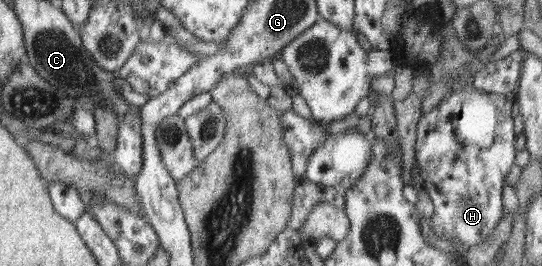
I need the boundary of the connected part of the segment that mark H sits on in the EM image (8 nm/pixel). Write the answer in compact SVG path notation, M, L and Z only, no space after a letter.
M460 91L454 95L448 94L433 110L419 119L417 125L417 140L415 144L415 157L417 158L417 167L423 179L423 188L428 192L432 203L434 203L434 215L431 217L434 231L443 239L459 239L462 243L477 245L486 236L490 235L494 227L500 221L503 215L502 189L505 184L504 177L510 171L510 167L515 163L515 155L518 150L515 148L516 134L514 133L514 118L512 118L512 105L514 101L511 96L499 93L488 93L477 91Z

